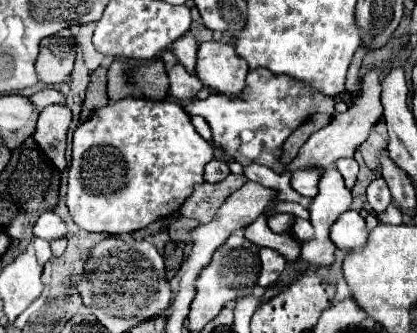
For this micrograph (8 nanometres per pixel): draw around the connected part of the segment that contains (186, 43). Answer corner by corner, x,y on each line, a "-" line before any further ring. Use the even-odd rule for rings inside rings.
191,33
187,37
177,39
177,43
171,47
171,53
179,59
179,63
187,69
187,73
195,73
195,63
197,63
197,43

